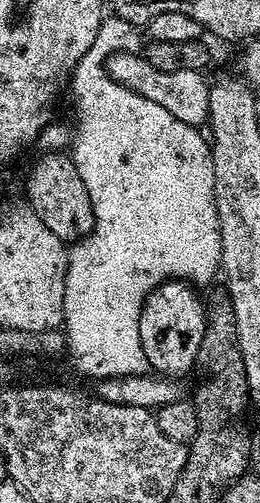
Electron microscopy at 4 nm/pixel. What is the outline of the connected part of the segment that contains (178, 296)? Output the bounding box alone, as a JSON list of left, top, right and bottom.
[139,279,205,377]

